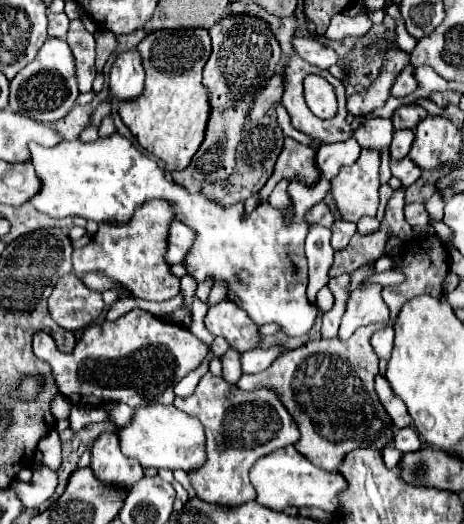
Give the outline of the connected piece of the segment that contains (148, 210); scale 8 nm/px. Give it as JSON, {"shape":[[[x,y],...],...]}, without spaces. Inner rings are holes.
{"shape":[[[152,200],[136,210],[130,224],[112,226],[100,224],[90,244],[74,250],[74,274],[82,278],[88,272],[102,272],[108,278],[120,282],[132,298],[164,302],[178,294],[180,280],[170,274],[170,266],[164,260],[166,234],[172,222],[172,210],[164,200]]]}

